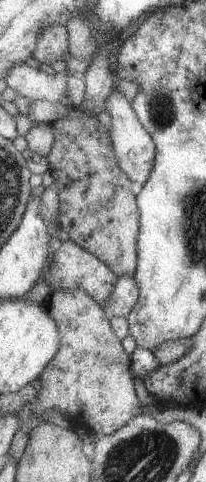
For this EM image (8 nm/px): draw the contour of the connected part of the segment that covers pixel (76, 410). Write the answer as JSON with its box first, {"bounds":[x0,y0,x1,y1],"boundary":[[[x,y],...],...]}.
{"bounds":[18,289,142,437],"boundary":[[[73,289],[55,291],[47,301],[51,316],[57,321],[61,333],[61,348],[39,379],[44,384],[44,390],[27,403],[18,413],[20,421],[18,428],[27,426],[28,437],[34,429],[29,420],[35,412],[58,408],[65,410],[76,426],[85,426],[97,436],[105,436],[117,432],[142,411],[142,402],[136,391],[135,374],[132,372],[132,355],[124,347],[124,342],[113,330],[112,319],[106,308],[100,305],[88,292]]]}

